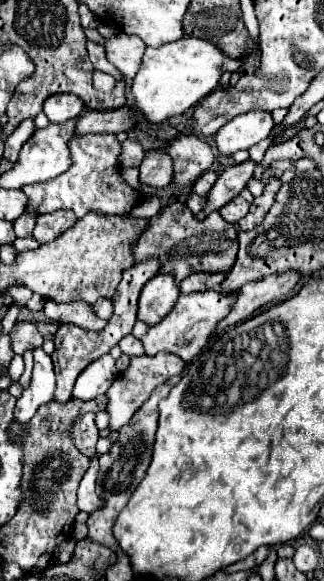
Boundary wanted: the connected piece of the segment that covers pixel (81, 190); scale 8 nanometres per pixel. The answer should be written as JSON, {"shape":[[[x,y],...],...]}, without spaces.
{"shape":[[[85,135],[85,137],[73,137],[69,141],[71,151],[71,167],[45,183],[25,185],[21,191],[27,195],[27,209],[25,213],[45,215],[53,213],[57,209],[73,209],[75,215],[81,219],[89,211],[97,215],[125,215],[137,201],[139,193],[133,191],[119,173],[117,155],[121,151],[121,143],[113,135]]]}

